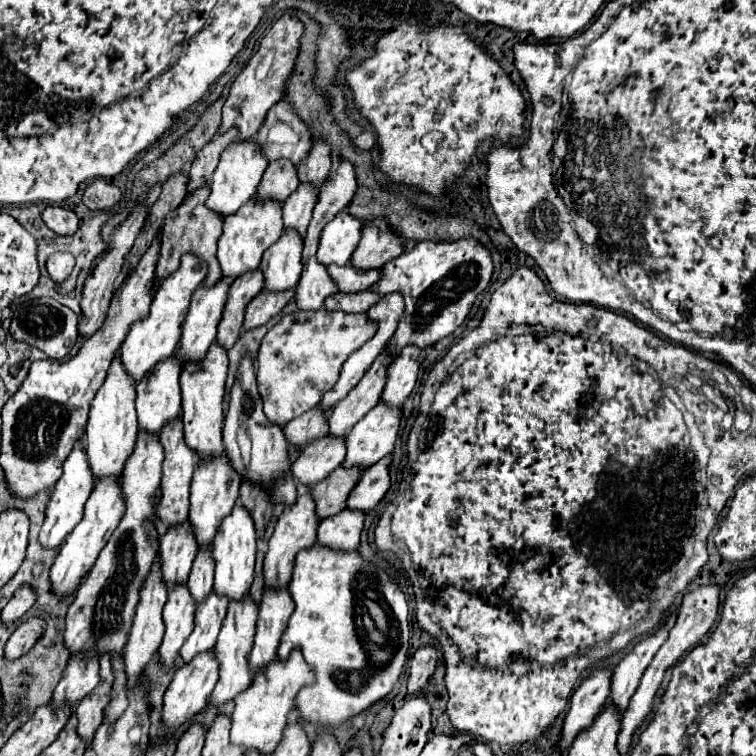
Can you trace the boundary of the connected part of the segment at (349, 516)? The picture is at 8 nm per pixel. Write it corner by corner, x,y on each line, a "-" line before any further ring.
345,508
329,520
321,520
317,528
317,542
331,550
355,552
359,548
359,538
363,530
363,512

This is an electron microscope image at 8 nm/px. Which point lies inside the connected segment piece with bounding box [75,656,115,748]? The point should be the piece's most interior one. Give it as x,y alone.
90,714

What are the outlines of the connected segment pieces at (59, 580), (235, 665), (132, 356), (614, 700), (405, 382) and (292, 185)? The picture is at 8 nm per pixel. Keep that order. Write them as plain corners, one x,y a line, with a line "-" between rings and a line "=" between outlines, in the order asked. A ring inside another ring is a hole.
107,478
107,480
99,480
95,484
95,490
91,492
87,504
85,504
85,516
83,520
75,526
75,530
71,532
71,536
67,536
67,540
63,542
53,566
51,566
51,572
49,572
49,578
51,578
51,592
59,598
67,598
71,596
77,586
81,584
81,580
89,574
89,570
93,568
99,552
105,548
109,536
113,534
113,530
117,528
121,516
123,516
123,510
125,510
125,502
123,502
123,496
121,496
121,486
119,482
=
247,598
243,604
231,604
229,606
227,616
223,620
223,628
219,632
219,638
217,638
217,646
213,650
215,658
219,662
219,680
217,680
217,686
209,698
211,706
223,706
229,700
235,700
235,696
239,692
245,692
245,688
251,684
253,676
251,676
251,670
247,666
247,654
251,650
253,636
255,636
257,614
259,614
259,610
251,598
=
185,254
181,258
181,266
179,270
169,276
155,292
155,298
151,302
151,310
149,316
141,322
135,322
129,330
127,340
121,346
121,362
125,372
135,380
135,384
139,384
143,378
147,378
147,374
163,360
167,360
169,356
173,356
177,344
179,344
179,332
181,332
181,322
187,316
187,308
189,308
189,300
193,290
203,282
207,274
207,264
197,260
193,254
=
671,614
653,636
649,636
647,640
637,642
635,648
613,670
609,702
619,712
627,710
629,698
635,694
635,688
639,686
639,680
641,680
645,668
649,666
649,662
653,660
653,656
661,648
661,644
667,640
667,634
669,634
673,624
675,624
675,614
=
407,346
399,358
395,358
387,368
387,382
381,392
381,402
389,406
401,406
405,398
411,394
417,372
419,372
419,354
421,350
415,346
=
289,160
271,162
257,188
257,200
261,202
273,200
283,204
291,196
291,192
295,192
297,186
299,186
297,168
293,168

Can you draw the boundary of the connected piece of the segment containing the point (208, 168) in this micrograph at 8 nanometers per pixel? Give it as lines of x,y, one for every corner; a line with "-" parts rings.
231,128
227,134
217,134
209,144
205,144
205,148
197,154
195,162
191,164
191,168
187,170
187,190
195,192
201,186
207,186
211,182
211,176
219,164
219,156
221,152
227,148
227,144
235,142
237,130

